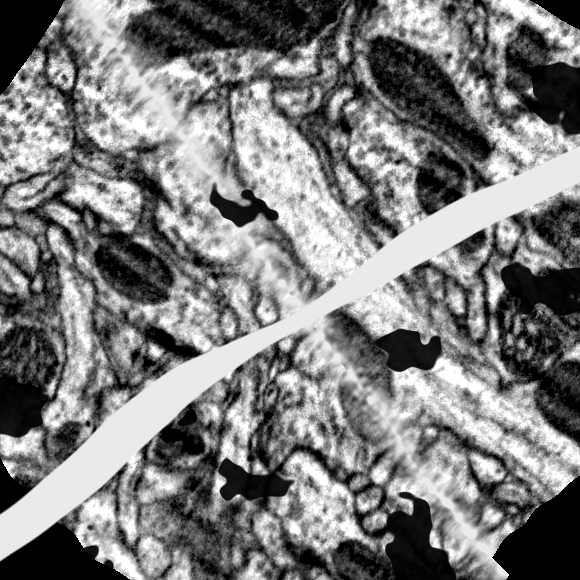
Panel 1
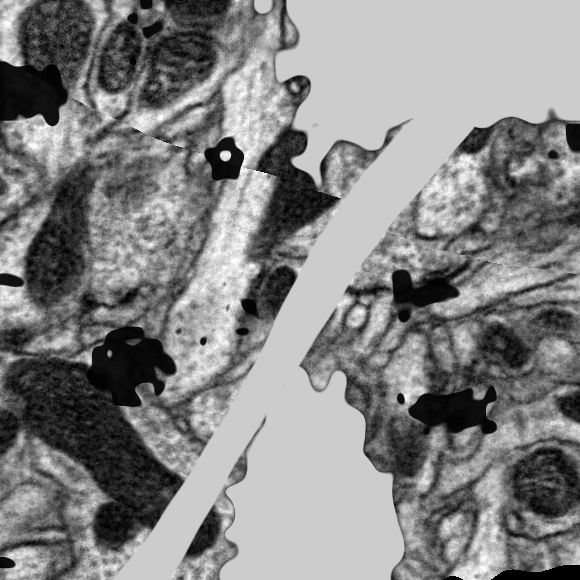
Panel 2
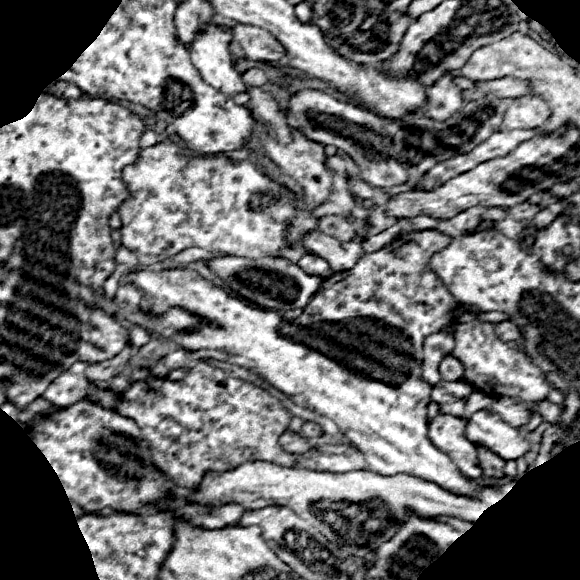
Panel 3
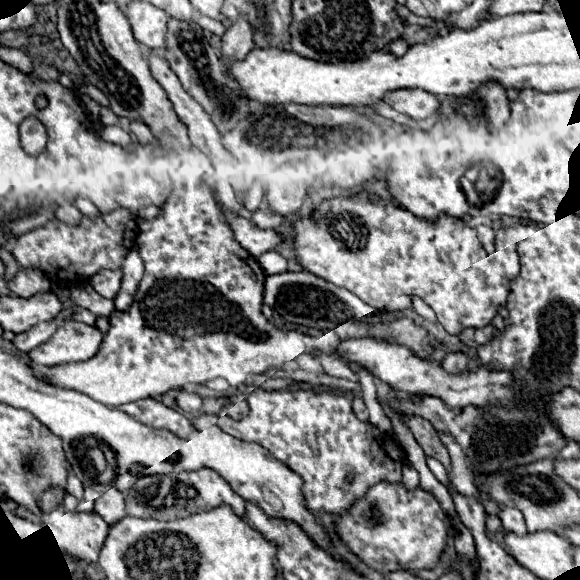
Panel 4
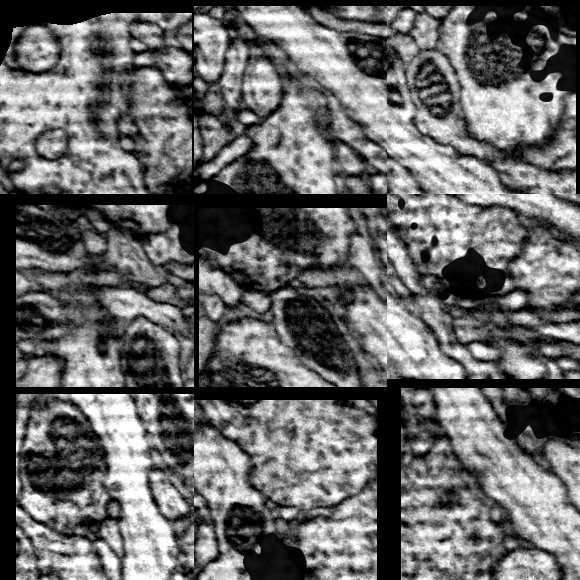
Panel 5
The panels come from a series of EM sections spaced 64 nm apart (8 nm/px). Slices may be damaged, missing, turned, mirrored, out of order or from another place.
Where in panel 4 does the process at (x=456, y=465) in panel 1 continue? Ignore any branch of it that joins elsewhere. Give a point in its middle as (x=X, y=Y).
(x=14, y=314)

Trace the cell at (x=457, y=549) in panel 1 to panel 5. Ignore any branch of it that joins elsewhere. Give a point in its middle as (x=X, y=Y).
(x=151, y=35)

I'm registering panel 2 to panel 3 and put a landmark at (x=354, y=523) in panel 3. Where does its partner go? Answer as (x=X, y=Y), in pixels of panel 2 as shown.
(x=177, y=59)

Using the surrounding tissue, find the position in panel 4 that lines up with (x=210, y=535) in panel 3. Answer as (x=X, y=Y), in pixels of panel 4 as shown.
(x=256, y=533)

